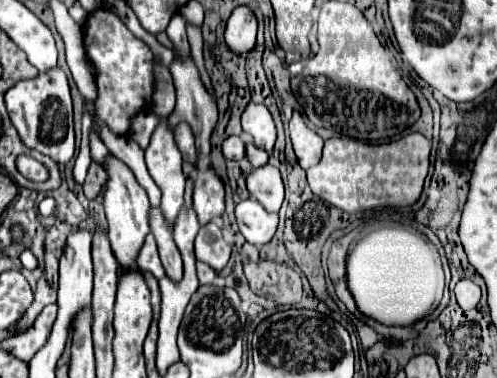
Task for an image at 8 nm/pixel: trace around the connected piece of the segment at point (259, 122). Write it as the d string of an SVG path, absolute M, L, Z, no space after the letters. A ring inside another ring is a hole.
M249 103L241 115L241 123L243 123L243 131L245 135L261 149L265 149L267 153L273 151L273 143L275 143L275 123L273 117L269 113L269 109L265 105L257 105L257 103Z

